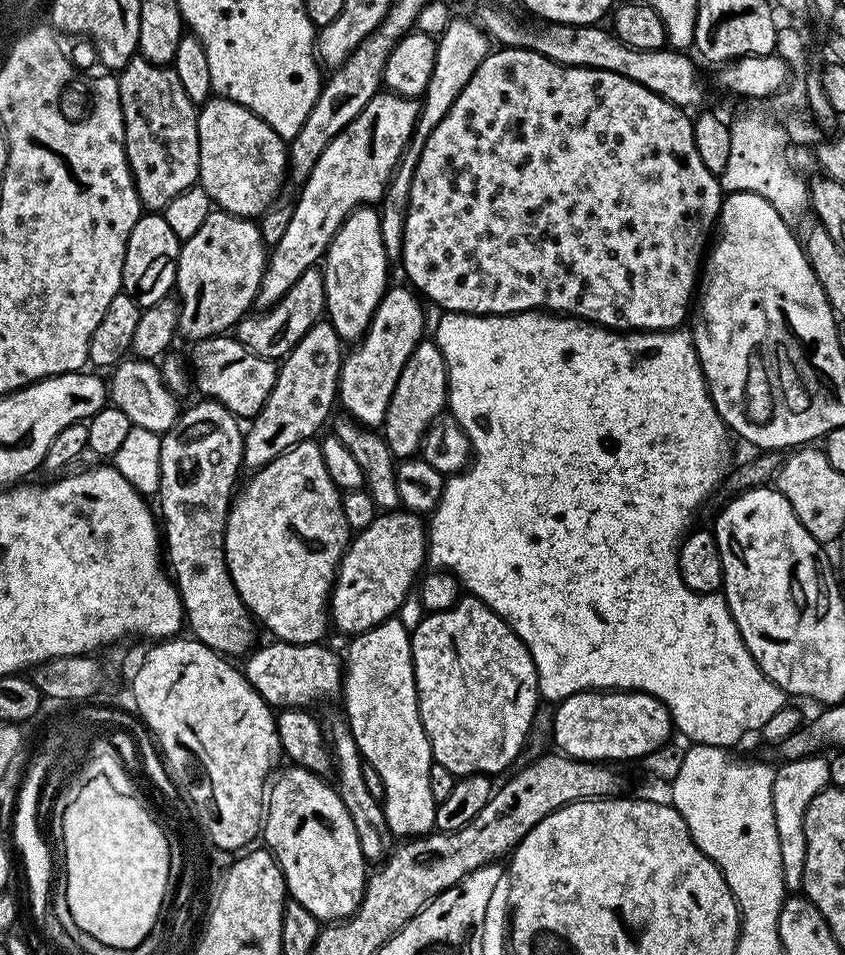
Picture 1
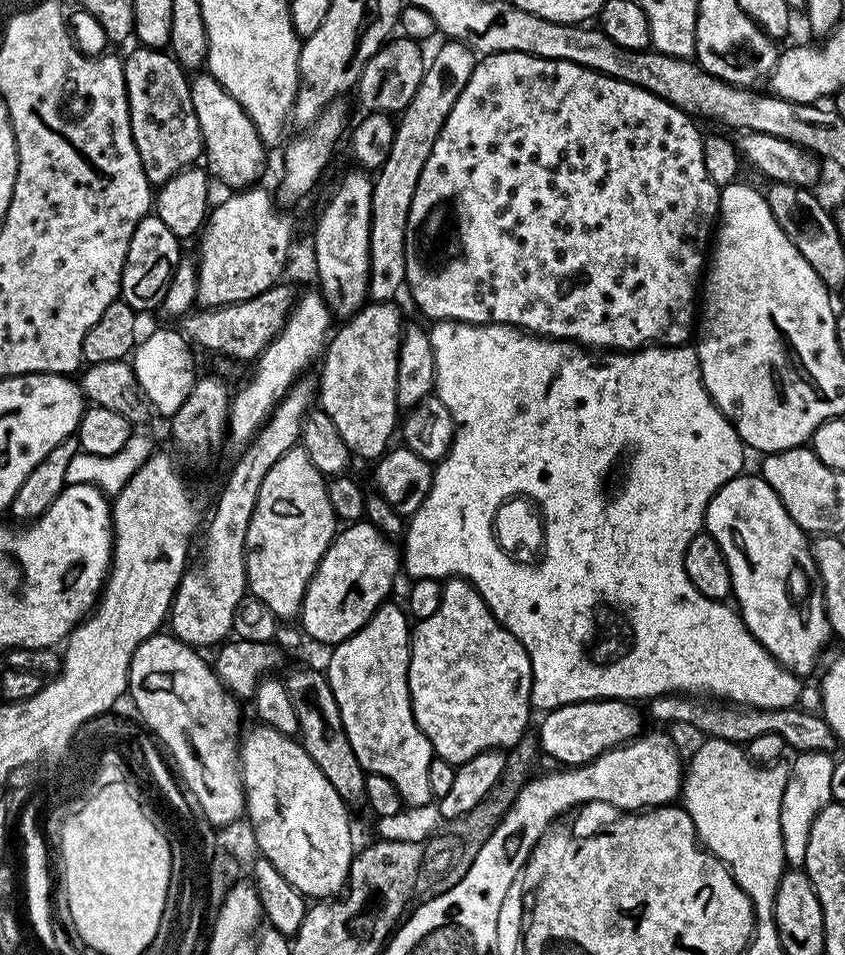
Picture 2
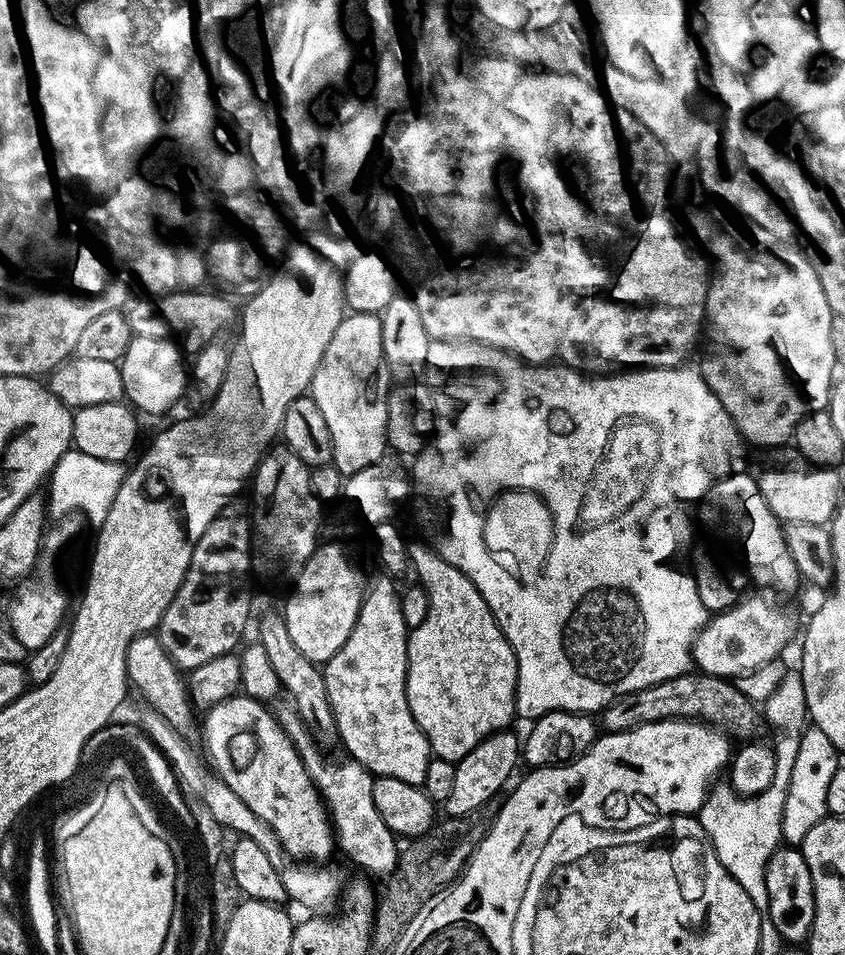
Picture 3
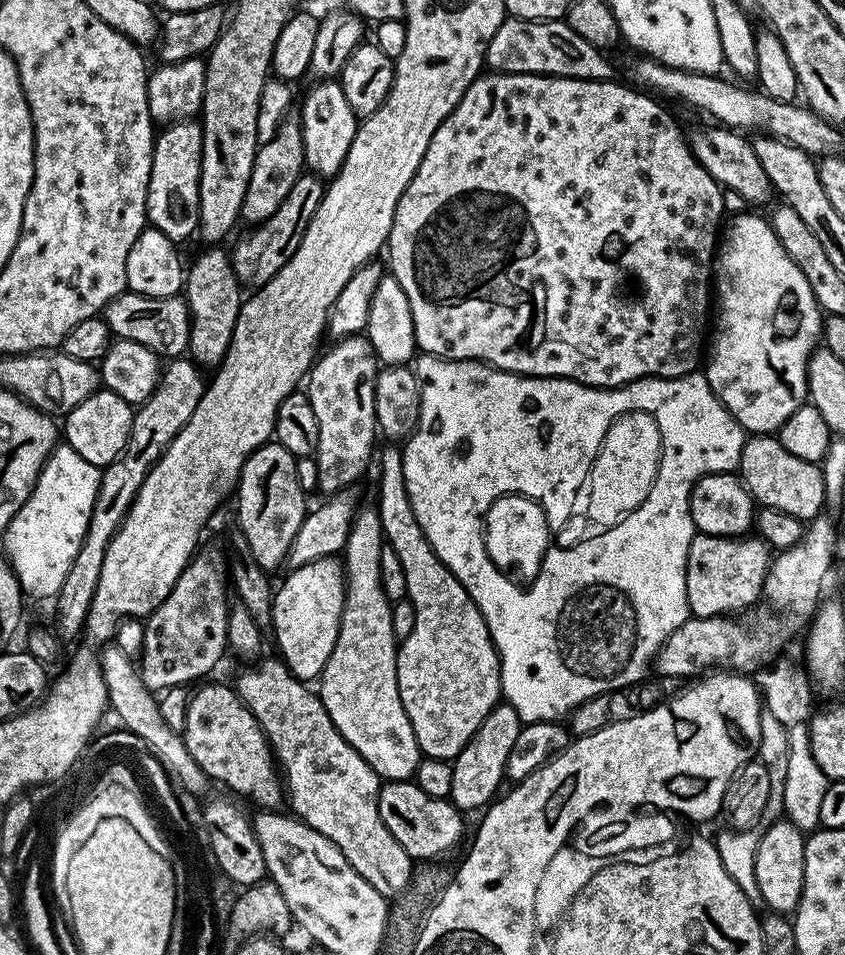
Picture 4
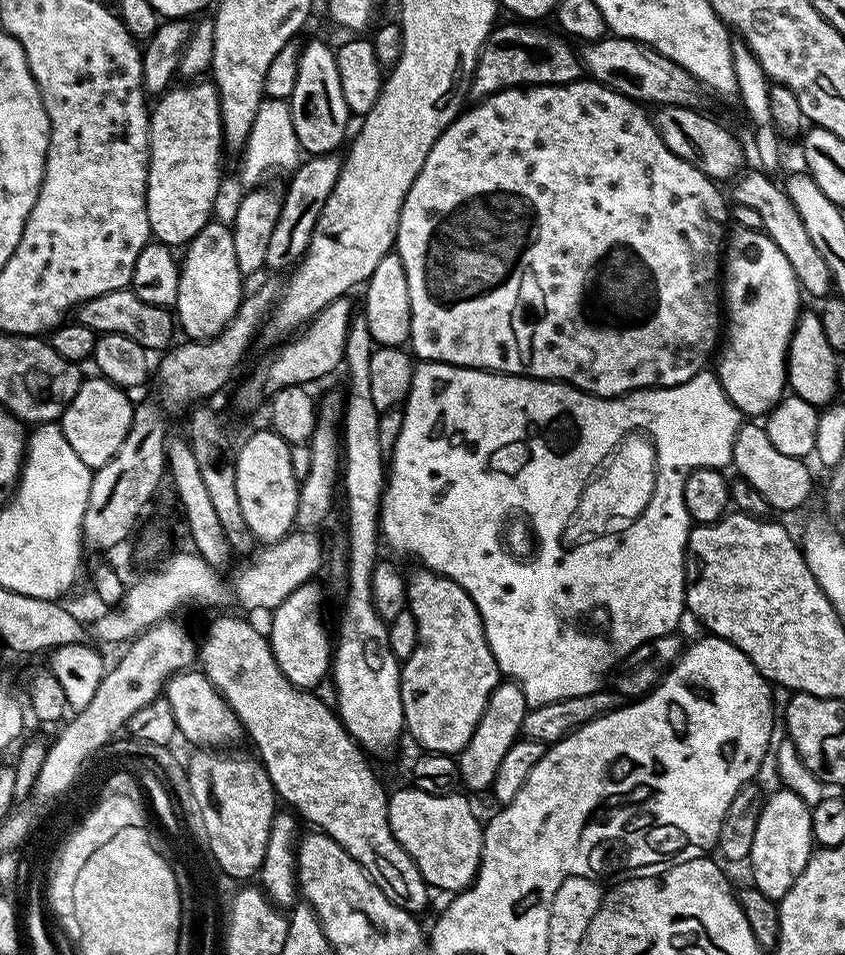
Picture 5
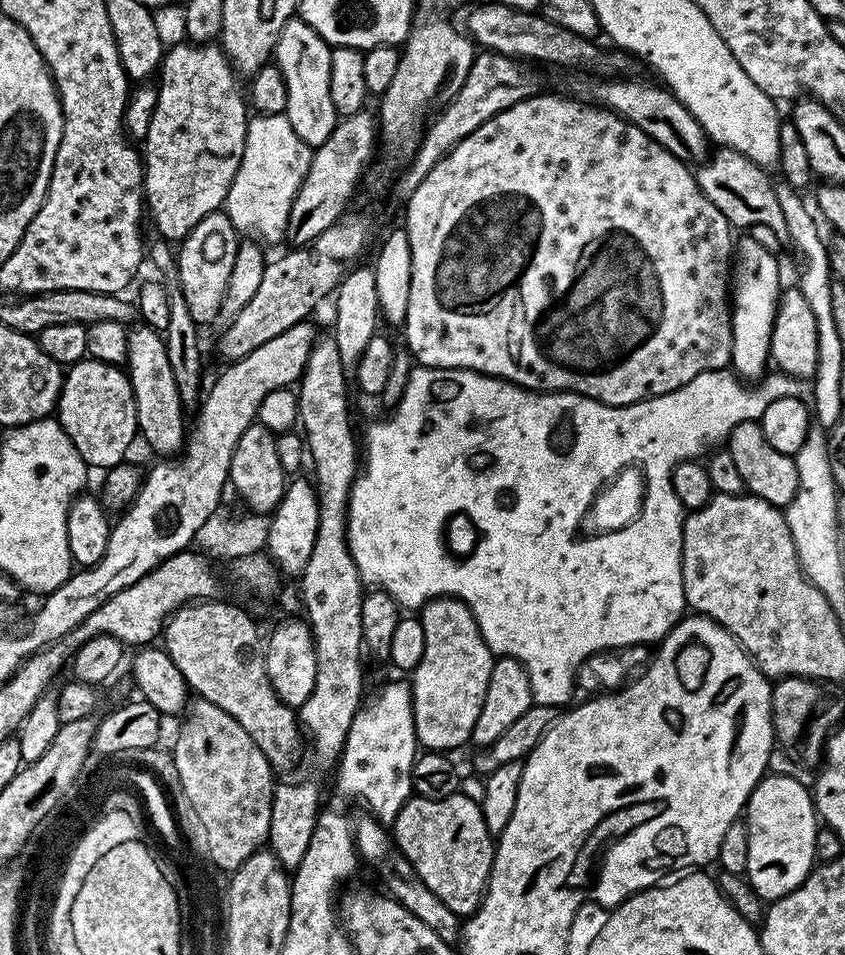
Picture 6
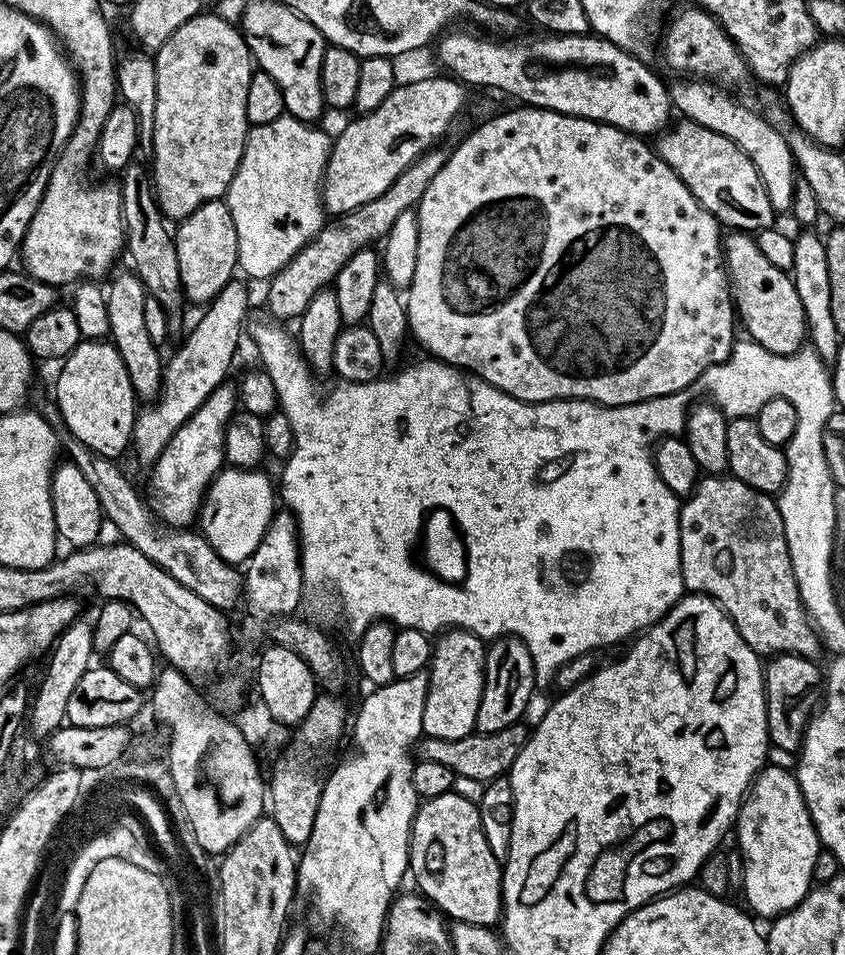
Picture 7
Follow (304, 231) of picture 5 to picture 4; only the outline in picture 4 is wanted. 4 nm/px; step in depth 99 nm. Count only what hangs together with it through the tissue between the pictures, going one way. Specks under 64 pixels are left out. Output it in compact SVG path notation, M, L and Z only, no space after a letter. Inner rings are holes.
M303 174L294 182L287 198L278 206L278 210L264 223L259 223L251 229L253 231L245 240L236 244L236 249L231 249L232 269L241 285L259 286L265 284L298 250L302 242L302 234L314 214L318 210L318 202L324 196L325 181L315 174Z

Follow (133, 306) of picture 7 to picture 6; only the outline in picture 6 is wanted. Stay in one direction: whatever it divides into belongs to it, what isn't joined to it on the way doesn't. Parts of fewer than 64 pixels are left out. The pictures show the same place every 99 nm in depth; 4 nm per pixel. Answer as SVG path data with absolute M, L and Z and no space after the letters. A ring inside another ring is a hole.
M145 324L133 327L128 333L126 371L134 390L134 406L136 407L136 426L139 435L157 452L157 457L172 458L183 449L186 443L186 427L184 428L184 415L186 409L180 401L178 394L178 382L174 382L174 375L163 335L157 330Z

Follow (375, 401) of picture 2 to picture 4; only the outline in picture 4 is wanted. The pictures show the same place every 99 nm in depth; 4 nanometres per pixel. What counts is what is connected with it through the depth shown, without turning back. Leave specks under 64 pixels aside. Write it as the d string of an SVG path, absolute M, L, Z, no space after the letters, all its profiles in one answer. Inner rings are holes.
M359 334L347 336L344 339L337 339L332 345L333 348L328 353L321 355L319 359L313 363L307 377L306 377L306 395L310 406L314 406L314 418L318 418L318 446L316 447L316 455L314 457L316 465L320 467L318 470L318 488L324 494L331 494L333 492L343 492L360 476L360 471L368 464L368 459L373 459L374 448L372 452L372 443L375 442L376 436L378 437L377 422L375 416L375 380L378 375L378 357L376 351L373 350L371 342L369 342L367 335Z

